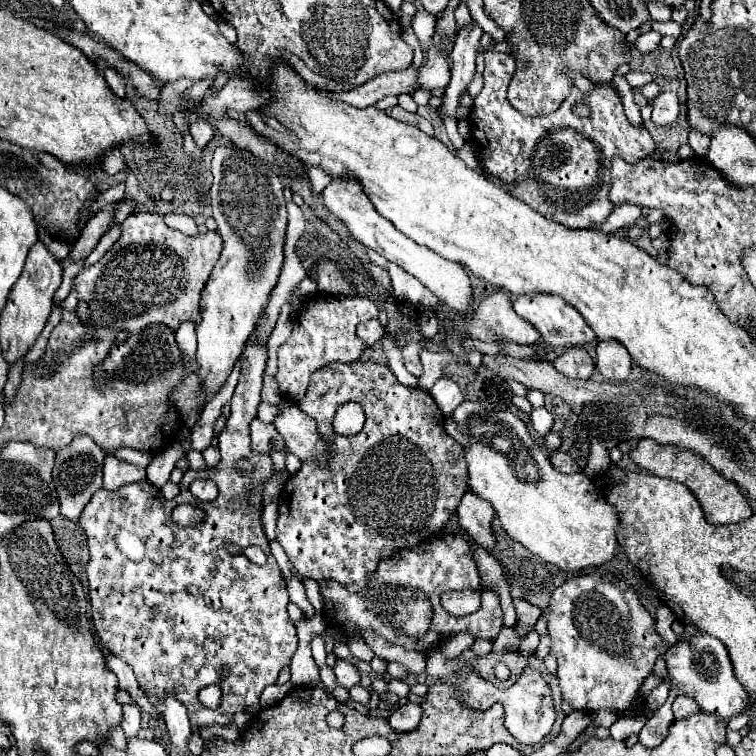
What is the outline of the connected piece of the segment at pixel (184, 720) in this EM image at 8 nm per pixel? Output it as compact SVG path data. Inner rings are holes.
M163 694L161 702L165 706L163 710L163 720L169 728L169 736L173 746L179 752L187 752L187 740L191 736L191 726L189 726L189 718L187 718L187 710L181 702L177 702L177 698Z

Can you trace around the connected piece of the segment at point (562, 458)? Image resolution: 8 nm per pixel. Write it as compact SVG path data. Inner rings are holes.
M559 450L553 452L551 462L553 462L553 466L555 466L559 472L565 472L565 474L579 474L579 472L583 472L581 466L579 466L569 454L559 452Z

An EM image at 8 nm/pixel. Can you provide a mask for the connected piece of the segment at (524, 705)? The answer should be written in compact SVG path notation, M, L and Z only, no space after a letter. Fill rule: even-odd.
M525 670L521 678L501 694L501 704L505 706L505 726L519 742L537 744L551 732L551 726L555 722L551 690L537 670Z

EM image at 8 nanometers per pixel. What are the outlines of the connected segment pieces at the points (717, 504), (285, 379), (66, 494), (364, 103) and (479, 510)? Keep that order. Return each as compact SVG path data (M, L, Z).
M643 438L629 452L629 456L631 456L631 460L637 466L649 470L651 474L685 484L695 494L695 498L699 500L699 504L703 508L703 514L709 520L709 524L733 524L733 522L747 520L753 514L751 508L749 508L749 504L741 496L737 484L721 478L715 470L711 470L705 464L703 458L699 458L697 454L689 454L689 450L677 450L673 446L661 446L655 440L651 440L651 438Z
M319 294L307 300L307 308L299 310L293 318L293 332L277 350L279 370L275 380L281 394L289 396L295 404L305 396L309 378L315 370L331 362L353 362L363 354L363 342L355 334L359 322L369 322L377 314L375 302L357 294Z
M77 434L73 442L61 450L57 450L55 456L55 468L53 468L53 480L57 486L57 496L61 504L61 516L69 520L79 520L83 508L91 500L91 496L103 488L103 460L105 452L85 434Z
M411 66L409 70L403 70L403 72L379 74L377 78L357 86L355 90L331 94L331 98L355 108L369 108L369 106L375 106L385 96L391 96L391 94L399 96L401 90L409 90L409 86L413 86L413 78L417 78L417 70Z
M465 492L459 508L457 508L459 524L461 528L479 544L483 546L491 556L495 556L495 536L491 530L491 522L495 518L495 510L489 506L489 502L473 496L473 492Z

